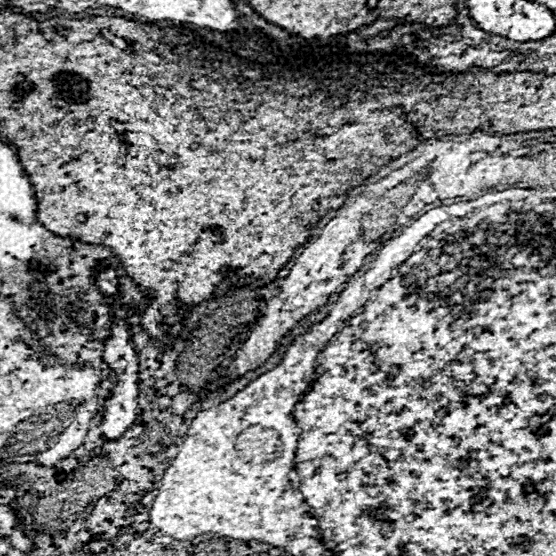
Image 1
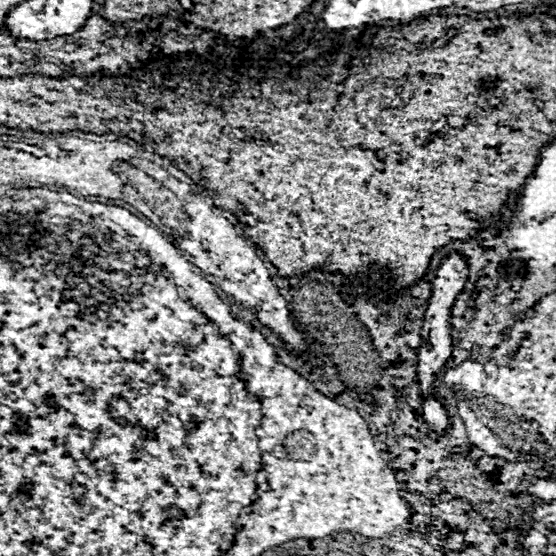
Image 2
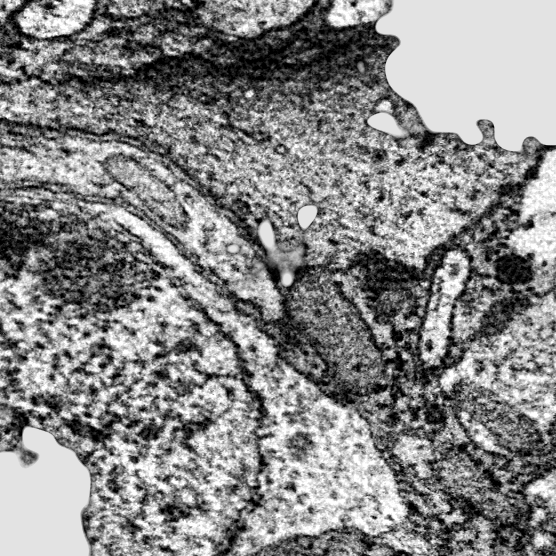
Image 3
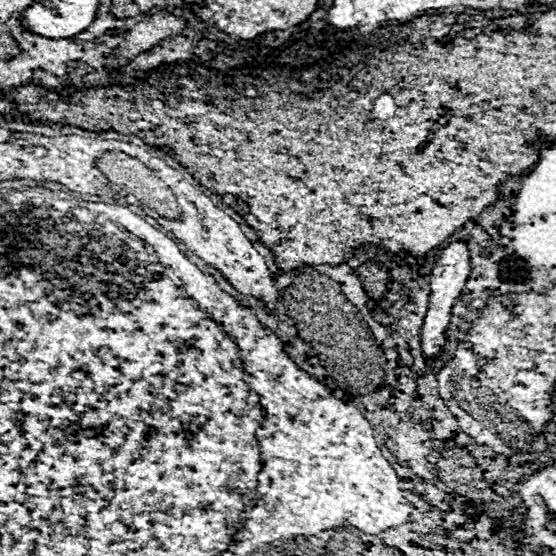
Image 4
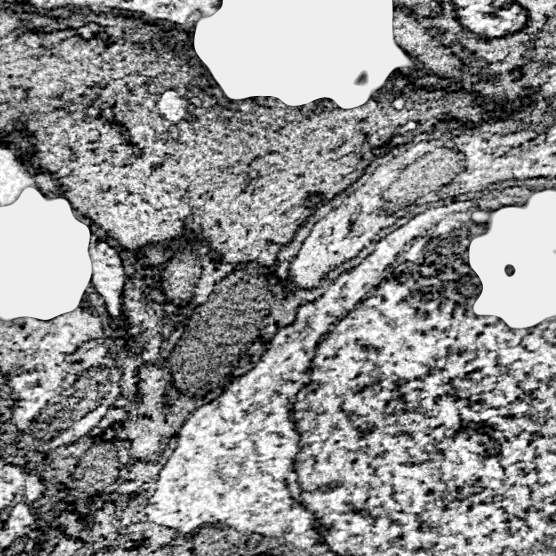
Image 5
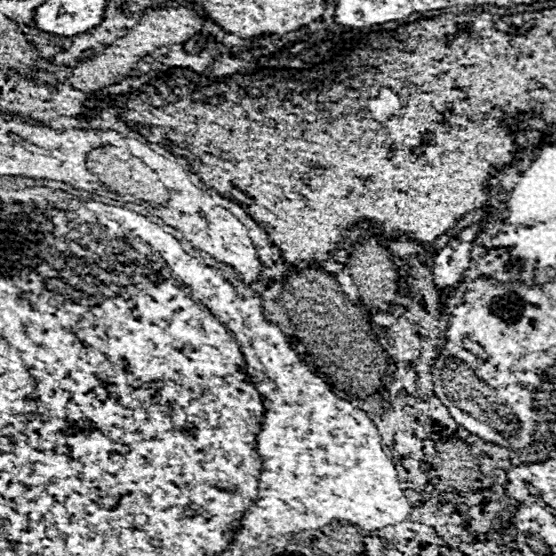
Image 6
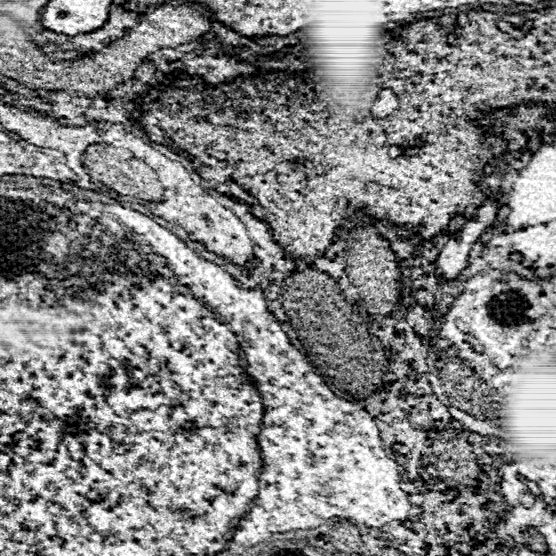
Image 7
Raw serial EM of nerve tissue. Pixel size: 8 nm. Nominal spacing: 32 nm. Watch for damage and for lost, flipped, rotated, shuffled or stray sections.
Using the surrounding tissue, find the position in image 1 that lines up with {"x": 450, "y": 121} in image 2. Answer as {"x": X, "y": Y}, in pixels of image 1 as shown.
{"x": 105, "y": 121}

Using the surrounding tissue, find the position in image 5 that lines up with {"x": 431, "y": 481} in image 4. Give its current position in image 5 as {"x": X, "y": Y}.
{"x": 124, "y": 481}

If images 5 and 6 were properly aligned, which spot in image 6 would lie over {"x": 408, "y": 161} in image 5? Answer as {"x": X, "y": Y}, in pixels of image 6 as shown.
{"x": 147, "y": 161}

